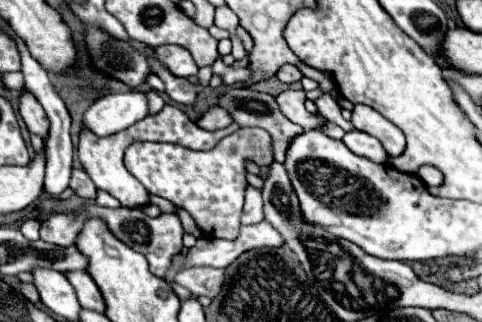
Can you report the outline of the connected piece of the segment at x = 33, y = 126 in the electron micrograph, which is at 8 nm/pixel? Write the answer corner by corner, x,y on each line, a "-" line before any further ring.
25,90
21,92
21,96
19,96
19,114
25,120
29,132
39,134
41,138
49,134
49,120
45,116
45,110
43,110
43,106
39,106
37,98
31,92
25,92

